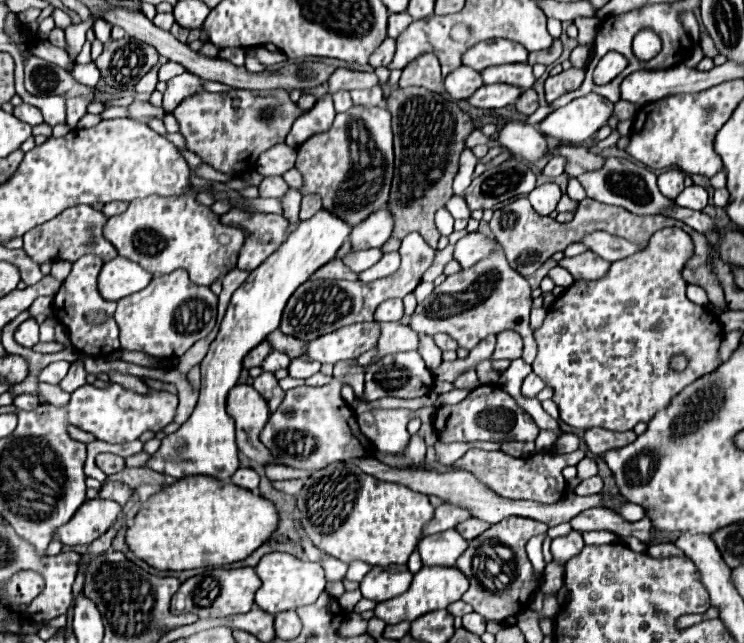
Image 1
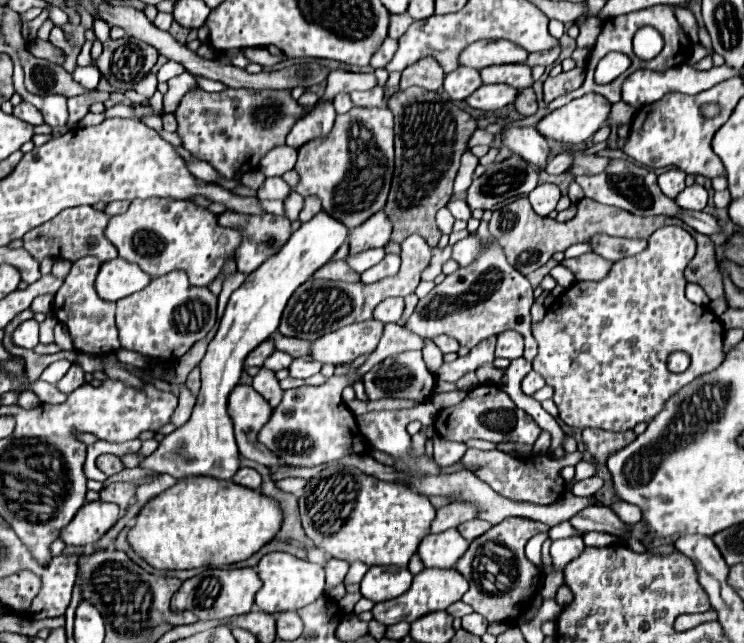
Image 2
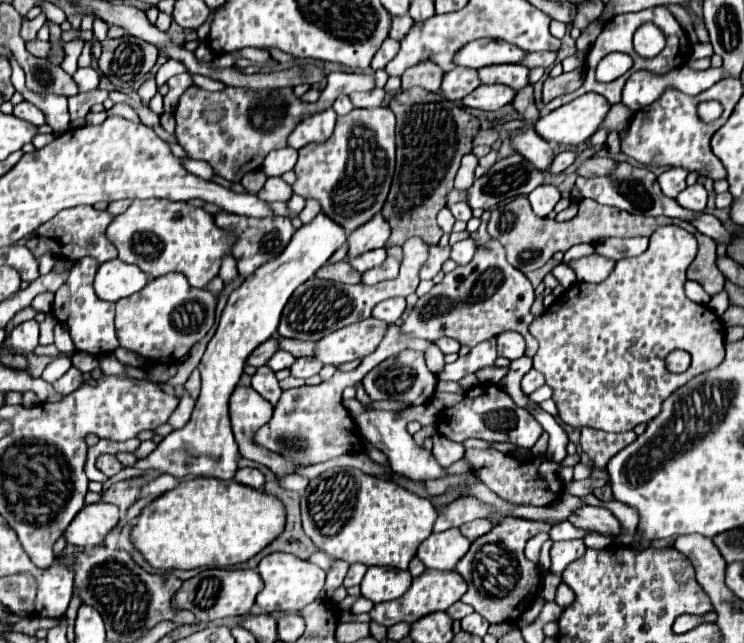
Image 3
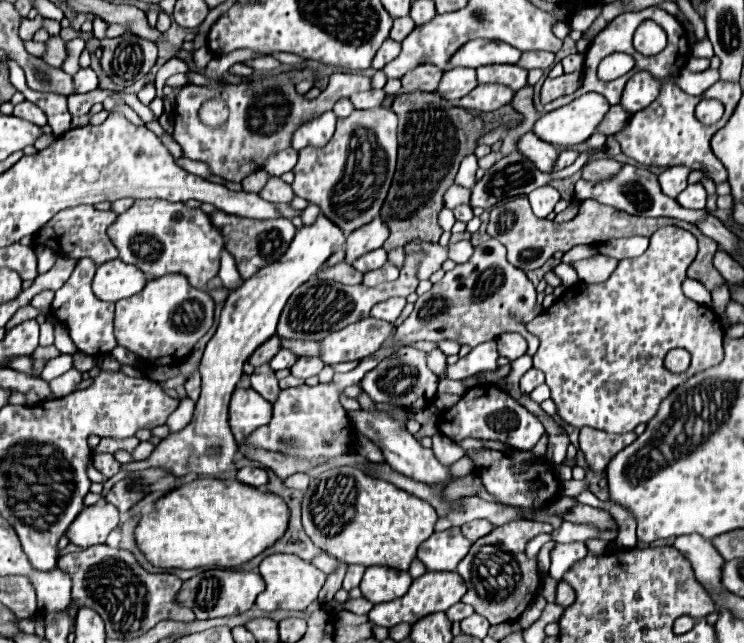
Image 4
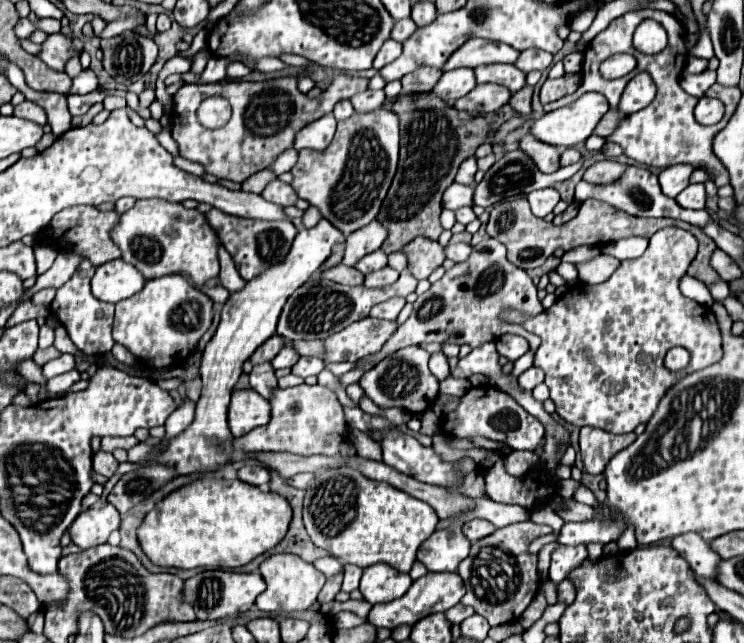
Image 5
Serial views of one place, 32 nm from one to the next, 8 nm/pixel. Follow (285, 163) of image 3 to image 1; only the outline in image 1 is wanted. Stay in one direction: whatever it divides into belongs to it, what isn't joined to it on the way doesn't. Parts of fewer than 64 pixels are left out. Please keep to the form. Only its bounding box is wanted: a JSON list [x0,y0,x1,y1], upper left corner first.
[256,144,296,176]

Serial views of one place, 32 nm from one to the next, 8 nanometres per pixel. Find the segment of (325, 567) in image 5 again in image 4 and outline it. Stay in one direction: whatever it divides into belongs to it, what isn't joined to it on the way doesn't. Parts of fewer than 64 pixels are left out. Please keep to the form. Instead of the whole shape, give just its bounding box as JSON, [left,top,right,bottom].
[312,554,338,574]

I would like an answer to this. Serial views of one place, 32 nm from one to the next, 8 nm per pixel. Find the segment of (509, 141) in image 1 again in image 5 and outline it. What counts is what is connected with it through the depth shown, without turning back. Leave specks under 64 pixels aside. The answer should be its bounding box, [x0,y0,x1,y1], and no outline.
[520,134,560,174]

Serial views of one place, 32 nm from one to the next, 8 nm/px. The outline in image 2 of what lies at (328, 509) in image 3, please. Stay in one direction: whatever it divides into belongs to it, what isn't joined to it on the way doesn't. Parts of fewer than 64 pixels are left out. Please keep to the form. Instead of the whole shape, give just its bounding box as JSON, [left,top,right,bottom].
[298,466,436,568]

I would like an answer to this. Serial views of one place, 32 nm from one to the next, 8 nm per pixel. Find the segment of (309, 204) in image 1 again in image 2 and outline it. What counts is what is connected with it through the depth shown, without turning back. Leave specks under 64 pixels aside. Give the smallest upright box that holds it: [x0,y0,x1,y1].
[300,196,322,222]

